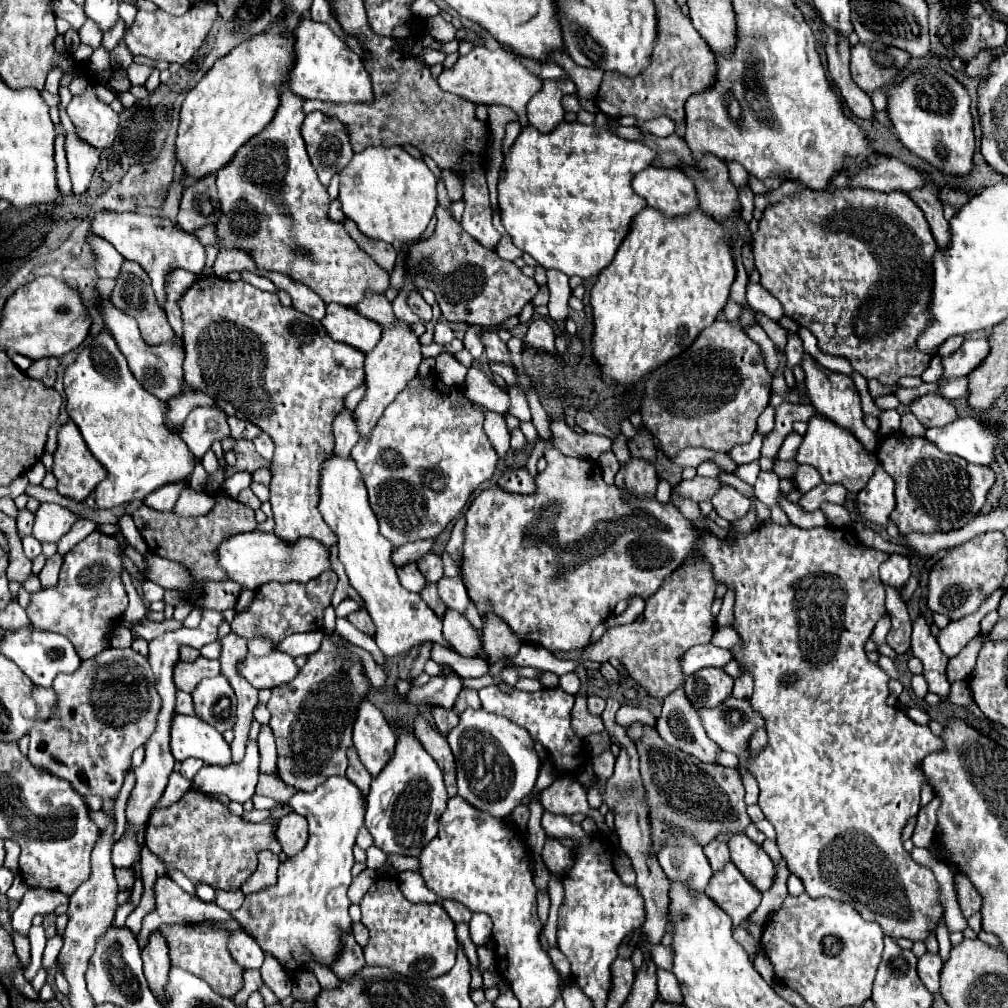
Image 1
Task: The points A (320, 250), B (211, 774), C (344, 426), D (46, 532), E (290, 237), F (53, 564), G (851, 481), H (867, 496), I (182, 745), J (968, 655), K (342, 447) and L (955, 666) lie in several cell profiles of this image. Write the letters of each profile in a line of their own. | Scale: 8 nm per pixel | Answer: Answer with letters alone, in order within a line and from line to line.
A E
B
C K
D
F
G
H
I
J L

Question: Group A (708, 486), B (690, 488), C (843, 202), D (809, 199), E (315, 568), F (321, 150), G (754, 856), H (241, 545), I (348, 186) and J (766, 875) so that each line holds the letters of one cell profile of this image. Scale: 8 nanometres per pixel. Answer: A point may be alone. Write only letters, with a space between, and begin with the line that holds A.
A B
C D
E H
F
G J
I

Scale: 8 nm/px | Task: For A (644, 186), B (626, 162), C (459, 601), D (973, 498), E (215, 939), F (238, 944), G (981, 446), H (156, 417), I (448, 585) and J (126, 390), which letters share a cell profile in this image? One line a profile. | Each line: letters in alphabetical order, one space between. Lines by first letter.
A
B
C I
D
E
F
G
H J

